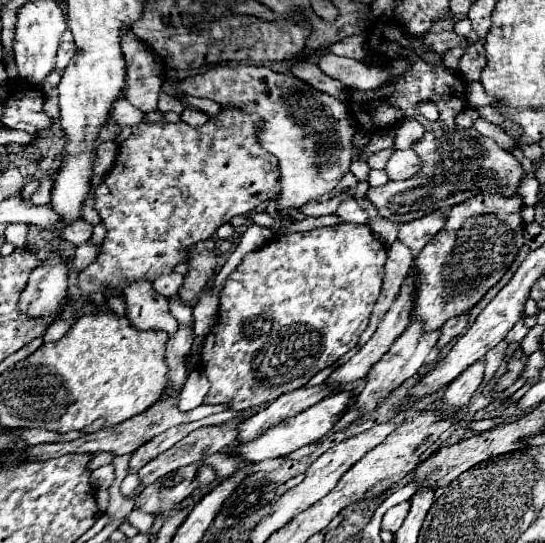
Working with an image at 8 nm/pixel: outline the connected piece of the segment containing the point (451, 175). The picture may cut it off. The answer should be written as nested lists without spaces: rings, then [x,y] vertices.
[[[449,127],[425,133],[413,151],[421,155],[421,169],[411,179],[389,181],[383,187],[369,187],[367,199],[379,209],[379,215],[395,223],[407,223],[421,219],[423,215],[437,213],[439,209],[449,209],[461,201],[471,199],[479,193],[505,193],[517,191],[525,171],[515,155],[501,149],[493,139],[479,135],[473,127]]]

